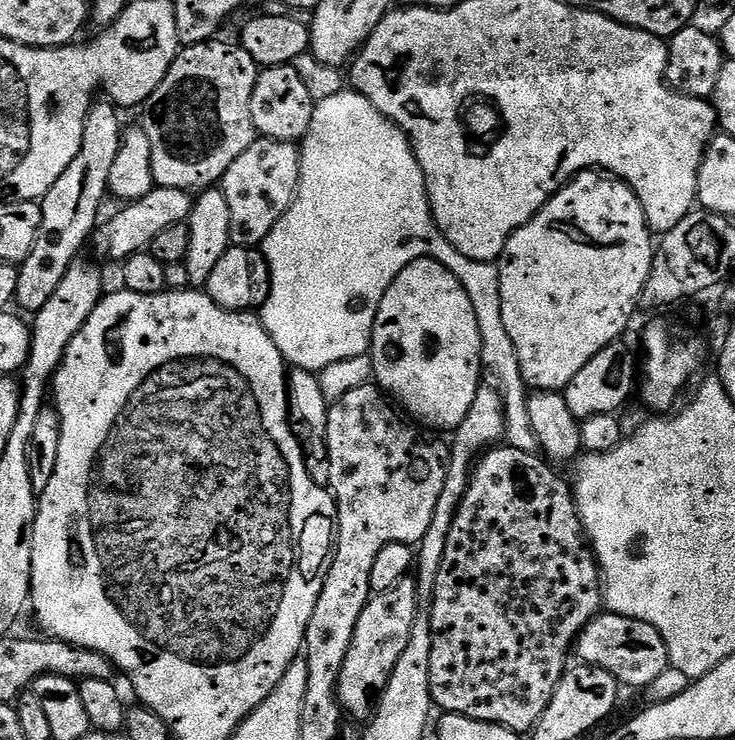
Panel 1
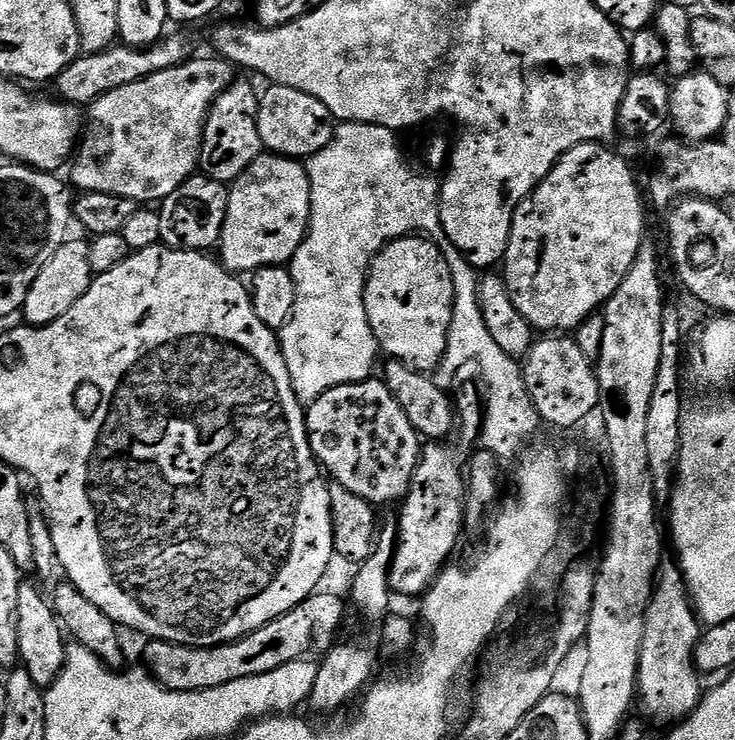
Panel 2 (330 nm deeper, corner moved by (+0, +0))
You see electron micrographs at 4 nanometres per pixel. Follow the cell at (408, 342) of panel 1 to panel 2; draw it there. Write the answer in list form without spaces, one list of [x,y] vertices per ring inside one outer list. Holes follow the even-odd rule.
[[[420,234],[404,236],[401,240],[391,240],[380,251],[368,267],[368,281],[364,287],[364,305],[370,330],[374,334],[379,351],[385,357],[400,360],[419,372],[431,373],[432,368],[440,368],[446,350],[448,335],[452,325],[452,310],[456,306],[456,287],[450,266],[442,250],[434,240]]]

